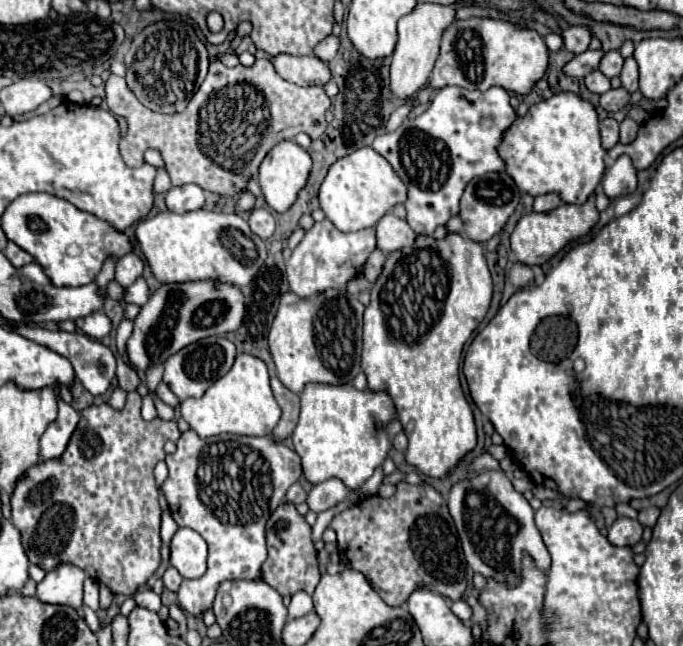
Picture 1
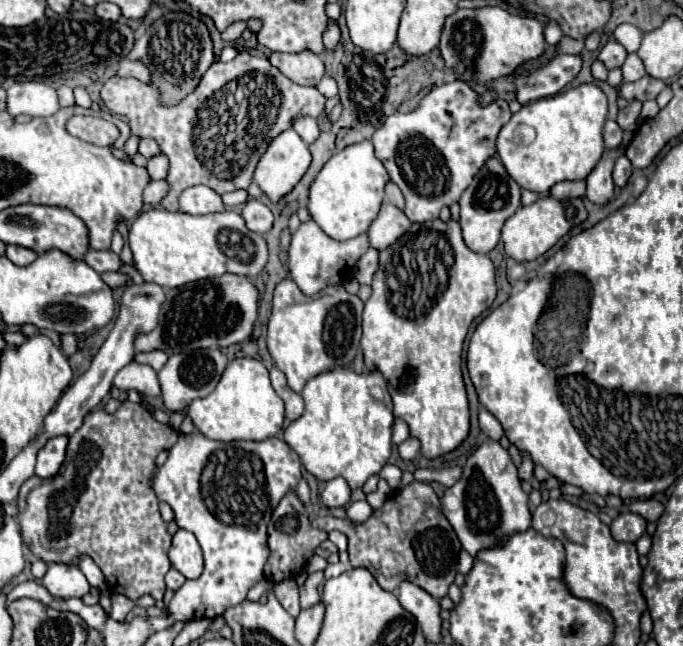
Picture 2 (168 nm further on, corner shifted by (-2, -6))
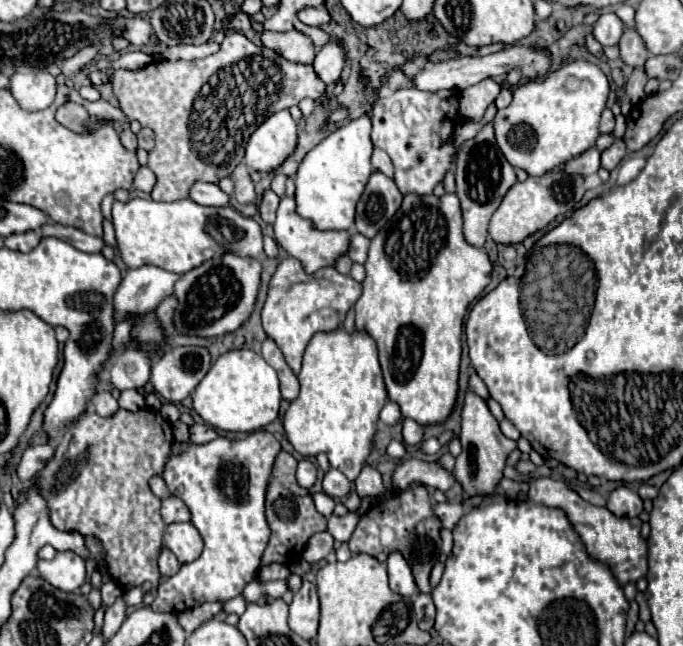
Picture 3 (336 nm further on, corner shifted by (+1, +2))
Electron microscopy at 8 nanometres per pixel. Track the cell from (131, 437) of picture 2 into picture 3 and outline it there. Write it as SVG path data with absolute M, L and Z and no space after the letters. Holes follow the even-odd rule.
M120 408L114 416L102 418L94 410L86 410L66 428L56 446L54 458L34 478L34 484L46 500L52 526L58 530L80 532L82 536L98 538L102 544L104 562L108 564L108 574L124 590L142 584L150 584L150 588L156 590L160 584L158 552L162 550L162 534L166 524L160 516L160 500L150 492L148 480L150 476L162 472L164 462L170 456L170 448L172 428L170 422L166 422L158 412L128 412Z

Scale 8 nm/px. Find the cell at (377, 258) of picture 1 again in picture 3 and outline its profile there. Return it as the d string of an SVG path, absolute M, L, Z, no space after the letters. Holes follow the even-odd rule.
M354 232L352 234L352 244L350 244L350 250L348 250L348 256L352 258L352 262L364 264L366 256L368 256L368 246L370 246L370 240L366 236Z

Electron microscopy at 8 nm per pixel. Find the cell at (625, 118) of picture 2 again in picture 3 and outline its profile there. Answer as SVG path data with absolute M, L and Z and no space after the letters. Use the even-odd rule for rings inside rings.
M634 68L634 72L626 80L626 96L628 96L628 100L632 104L638 104L640 100L646 98L646 92L644 92L646 82L648 82L648 78L646 78L644 70L642 68Z

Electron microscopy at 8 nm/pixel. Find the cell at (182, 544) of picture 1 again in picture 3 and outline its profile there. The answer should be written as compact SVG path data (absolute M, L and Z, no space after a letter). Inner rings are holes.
M174 522L164 532L164 544L174 552L180 564L194 562L202 554L202 538L190 522Z

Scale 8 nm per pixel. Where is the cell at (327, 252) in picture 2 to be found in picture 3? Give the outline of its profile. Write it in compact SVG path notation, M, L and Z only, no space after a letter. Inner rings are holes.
M284 196L280 200L280 208L276 212L276 224L274 224L274 238L276 238L278 246L282 246L292 258L302 262L302 268L308 274L314 274L316 270L326 268L326 266L334 266L334 262L340 256L344 256L350 248L350 230L322 232L322 230L314 228L314 224L310 224L310 220L302 220L302 216L298 216L294 200L288 196Z

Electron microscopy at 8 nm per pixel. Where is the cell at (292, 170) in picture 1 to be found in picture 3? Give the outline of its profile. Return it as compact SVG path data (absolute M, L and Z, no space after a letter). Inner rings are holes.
M280 110L256 128L246 146L246 166L256 172L274 172L298 146L298 126L288 110Z

